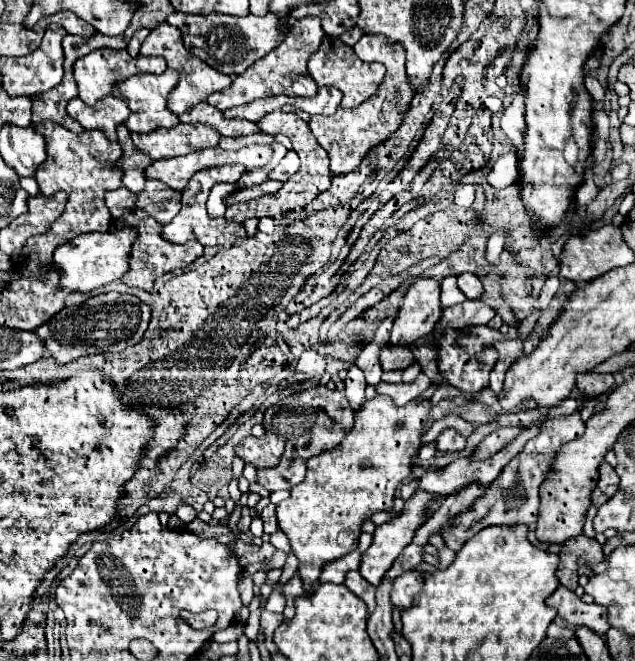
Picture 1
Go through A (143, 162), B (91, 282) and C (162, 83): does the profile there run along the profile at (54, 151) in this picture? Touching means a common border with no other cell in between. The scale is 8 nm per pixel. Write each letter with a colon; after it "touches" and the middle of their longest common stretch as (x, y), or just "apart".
A: touches (121, 167)
B: touches (74, 238)
C: apart

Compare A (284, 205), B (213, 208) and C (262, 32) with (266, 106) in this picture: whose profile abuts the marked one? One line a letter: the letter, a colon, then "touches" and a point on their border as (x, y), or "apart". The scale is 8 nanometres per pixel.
A: touches (265, 115)
B: apart
C: apart

